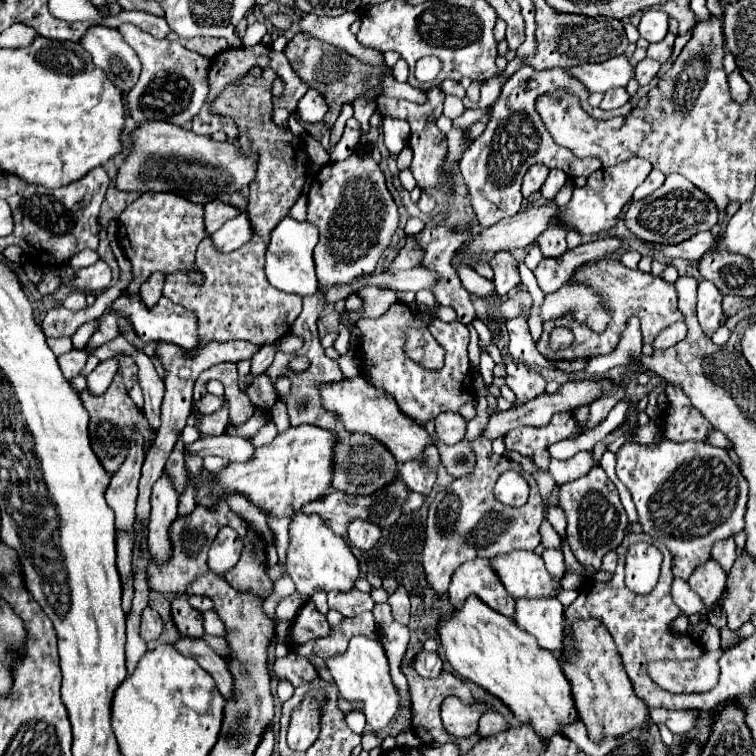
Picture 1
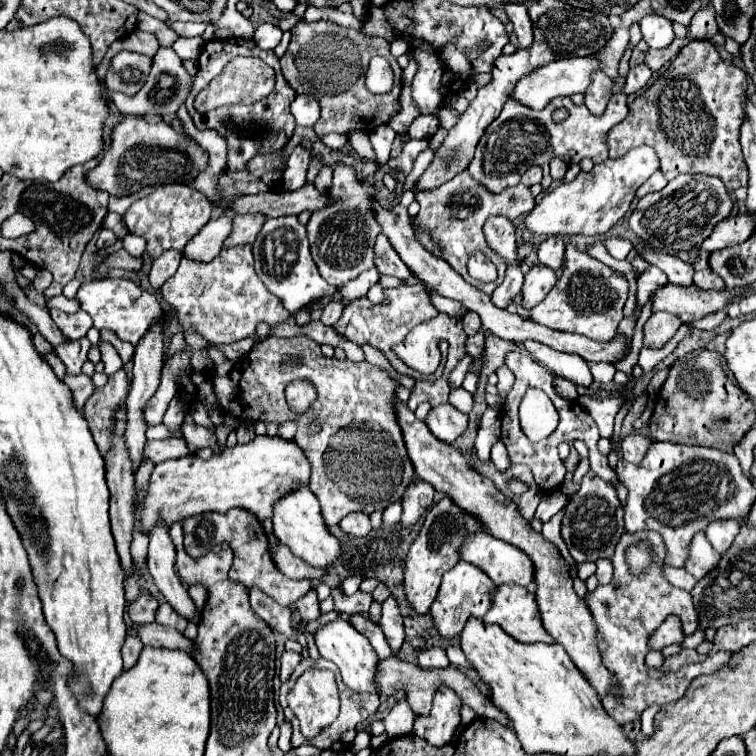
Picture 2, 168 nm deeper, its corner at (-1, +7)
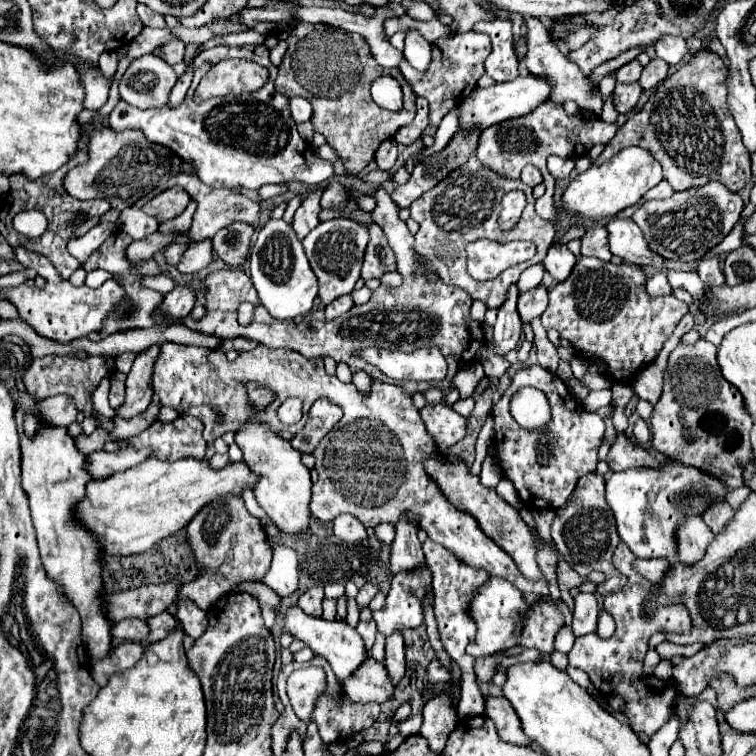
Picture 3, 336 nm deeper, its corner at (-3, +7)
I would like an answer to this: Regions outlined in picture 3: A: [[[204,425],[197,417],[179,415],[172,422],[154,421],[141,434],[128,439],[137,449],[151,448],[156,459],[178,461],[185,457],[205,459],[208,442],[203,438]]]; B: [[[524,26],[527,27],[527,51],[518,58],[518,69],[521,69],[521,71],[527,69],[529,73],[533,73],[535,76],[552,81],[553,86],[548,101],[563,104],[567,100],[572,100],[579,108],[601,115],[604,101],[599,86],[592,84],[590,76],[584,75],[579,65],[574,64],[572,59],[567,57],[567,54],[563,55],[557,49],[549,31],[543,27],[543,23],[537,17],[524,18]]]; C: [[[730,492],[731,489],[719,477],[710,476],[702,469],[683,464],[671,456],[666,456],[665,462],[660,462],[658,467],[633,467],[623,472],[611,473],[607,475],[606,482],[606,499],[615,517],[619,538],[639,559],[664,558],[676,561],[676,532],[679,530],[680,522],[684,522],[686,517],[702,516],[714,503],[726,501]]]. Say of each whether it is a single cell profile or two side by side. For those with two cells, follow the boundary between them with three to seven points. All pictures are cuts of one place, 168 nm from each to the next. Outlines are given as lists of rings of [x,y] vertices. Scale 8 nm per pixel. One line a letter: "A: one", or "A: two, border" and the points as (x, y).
A: one
B: one
C: one

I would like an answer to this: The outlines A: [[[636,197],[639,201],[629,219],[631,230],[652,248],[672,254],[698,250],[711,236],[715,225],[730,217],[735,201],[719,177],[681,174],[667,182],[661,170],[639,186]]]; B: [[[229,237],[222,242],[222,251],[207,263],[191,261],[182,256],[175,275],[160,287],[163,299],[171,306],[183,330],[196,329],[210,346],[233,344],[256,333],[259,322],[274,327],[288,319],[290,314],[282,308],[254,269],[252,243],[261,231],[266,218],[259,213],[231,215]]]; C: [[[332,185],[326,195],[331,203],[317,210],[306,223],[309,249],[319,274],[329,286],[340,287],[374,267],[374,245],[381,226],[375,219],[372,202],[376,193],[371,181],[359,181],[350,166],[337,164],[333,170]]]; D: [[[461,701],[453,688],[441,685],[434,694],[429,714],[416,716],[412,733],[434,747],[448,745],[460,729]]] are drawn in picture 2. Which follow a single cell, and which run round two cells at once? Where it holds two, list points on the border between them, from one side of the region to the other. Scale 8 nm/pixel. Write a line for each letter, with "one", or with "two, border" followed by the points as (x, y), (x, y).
A: two, border (667, 182), (660, 189), (648, 192), (639, 199)
B: two, border (251, 245), (240, 244), (222, 250)
C: one
D: one

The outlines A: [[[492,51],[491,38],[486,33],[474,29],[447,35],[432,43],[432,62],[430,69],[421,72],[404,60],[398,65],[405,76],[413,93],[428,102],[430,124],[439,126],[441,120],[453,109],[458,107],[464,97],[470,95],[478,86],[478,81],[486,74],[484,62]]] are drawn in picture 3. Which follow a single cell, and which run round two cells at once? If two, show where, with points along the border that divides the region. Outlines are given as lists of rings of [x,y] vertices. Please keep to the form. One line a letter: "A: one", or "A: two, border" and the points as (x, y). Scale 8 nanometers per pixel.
A: one

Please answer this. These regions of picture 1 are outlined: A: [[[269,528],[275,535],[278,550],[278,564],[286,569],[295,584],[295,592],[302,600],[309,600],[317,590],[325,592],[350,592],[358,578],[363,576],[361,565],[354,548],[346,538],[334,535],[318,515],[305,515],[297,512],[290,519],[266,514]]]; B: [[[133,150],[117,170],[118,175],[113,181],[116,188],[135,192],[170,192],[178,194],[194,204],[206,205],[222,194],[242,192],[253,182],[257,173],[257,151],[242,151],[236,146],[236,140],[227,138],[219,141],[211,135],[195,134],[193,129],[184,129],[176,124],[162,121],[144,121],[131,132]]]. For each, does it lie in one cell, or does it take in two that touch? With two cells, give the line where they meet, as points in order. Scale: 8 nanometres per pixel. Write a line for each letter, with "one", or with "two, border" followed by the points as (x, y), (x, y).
A: two, border (291, 519), (288, 524), (288, 546), (284, 567)
B: one

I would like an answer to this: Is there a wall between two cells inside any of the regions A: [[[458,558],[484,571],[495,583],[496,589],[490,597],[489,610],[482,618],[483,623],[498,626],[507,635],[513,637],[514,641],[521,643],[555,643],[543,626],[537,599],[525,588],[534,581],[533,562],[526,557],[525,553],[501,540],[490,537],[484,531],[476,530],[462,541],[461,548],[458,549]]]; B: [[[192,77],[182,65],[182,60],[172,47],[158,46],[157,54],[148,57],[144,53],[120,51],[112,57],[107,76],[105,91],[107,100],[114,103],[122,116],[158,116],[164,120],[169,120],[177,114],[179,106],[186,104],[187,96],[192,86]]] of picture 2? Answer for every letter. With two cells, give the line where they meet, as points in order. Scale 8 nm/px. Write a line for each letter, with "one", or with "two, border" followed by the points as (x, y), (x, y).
A: two, border (495, 585), (514, 582), (524, 587)
B: two, border (152, 57), (147, 80), (137, 92), (131, 95), (126, 95), (119, 91), (107, 92)

